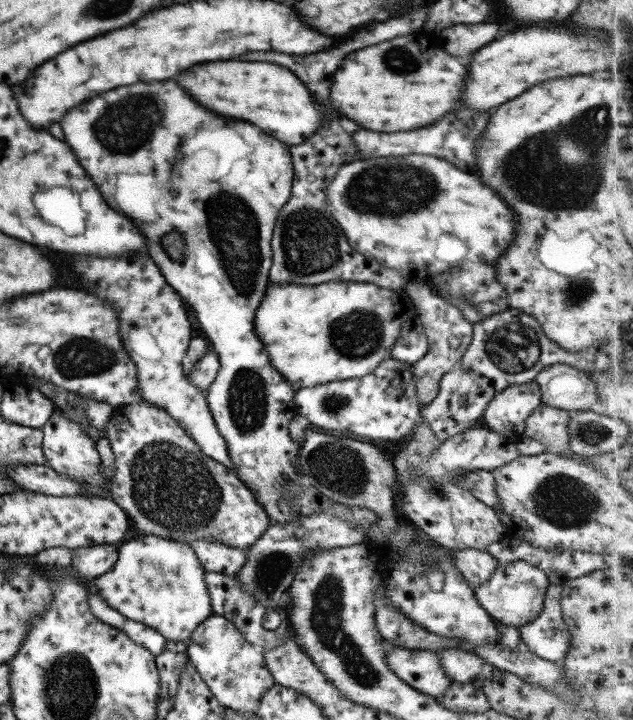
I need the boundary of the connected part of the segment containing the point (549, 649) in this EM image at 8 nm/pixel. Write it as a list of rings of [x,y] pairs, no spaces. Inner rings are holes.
[[[548,583],[546,595],[542,602],[542,609],[539,611],[539,614],[531,622],[522,624],[517,628],[522,649],[532,652],[549,662],[560,661],[564,657],[565,651],[569,646],[568,642],[570,636],[560,611],[559,599],[561,589],[561,583]]]

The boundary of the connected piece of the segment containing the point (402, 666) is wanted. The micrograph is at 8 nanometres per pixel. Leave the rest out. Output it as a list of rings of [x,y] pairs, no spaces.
[[[387,645],[387,666],[391,672],[417,692],[434,699],[441,696],[454,680],[451,680],[432,651],[397,648]]]

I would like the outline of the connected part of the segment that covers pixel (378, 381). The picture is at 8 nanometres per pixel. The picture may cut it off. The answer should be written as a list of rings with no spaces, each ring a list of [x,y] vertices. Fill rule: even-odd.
[[[391,357],[382,360],[369,374],[352,379],[334,380],[309,388],[300,388],[294,391],[293,402],[299,415],[303,415],[311,424],[325,430],[337,430],[337,432],[349,432],[355,439],[366,438],[369,440],[404,440],[412,430],[423,423],[419,411],[425,408],[416,399],[415,379],[412,367],[406,366]]]

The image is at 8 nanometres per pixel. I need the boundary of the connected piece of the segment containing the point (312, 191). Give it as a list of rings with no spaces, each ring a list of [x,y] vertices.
[[[325,118],[325,122],[313,132],[307,135],[298,145],[288,145],[288,151],[292,162],[294,179],[291,183],[290,195],[287,202],[280,208],[270,238],[272,261],[268,271],[268,284],[295,284],[303,286],[317,286],[325,282],[349,281],[369,282],[381,289],[402,289],[408,278],[393,269],[387,269],[377,260],[367,258],[353,250],[344,237],[343,231],[338,226],[335,218],[328,213],[326,208],[326,190],[329,181],[335,176],[337,169],[345,163],[357,160],[354,144],[350,136],[347,136],[339,122],[335,118]]]

